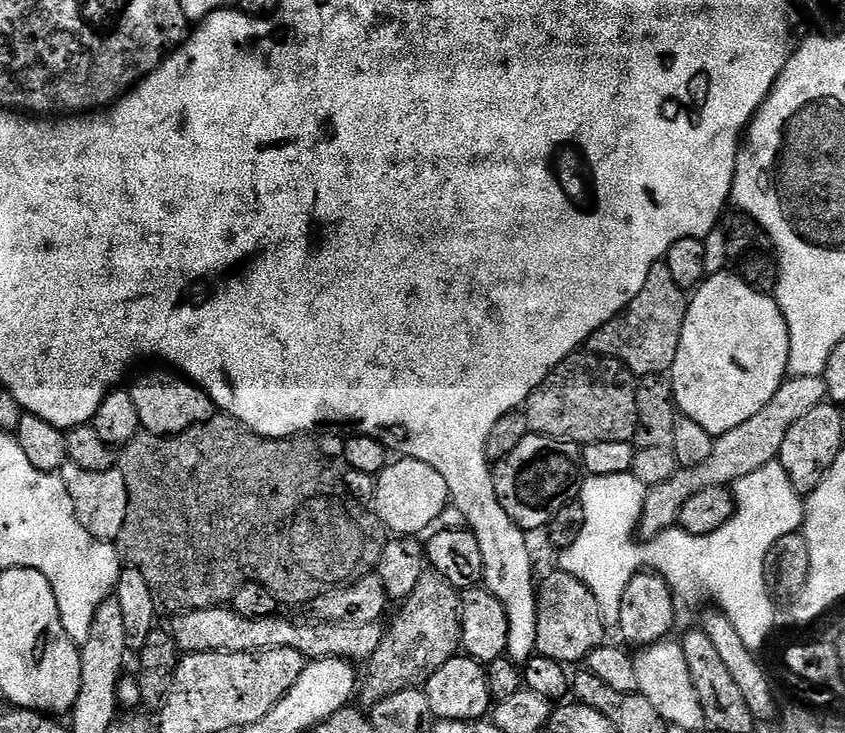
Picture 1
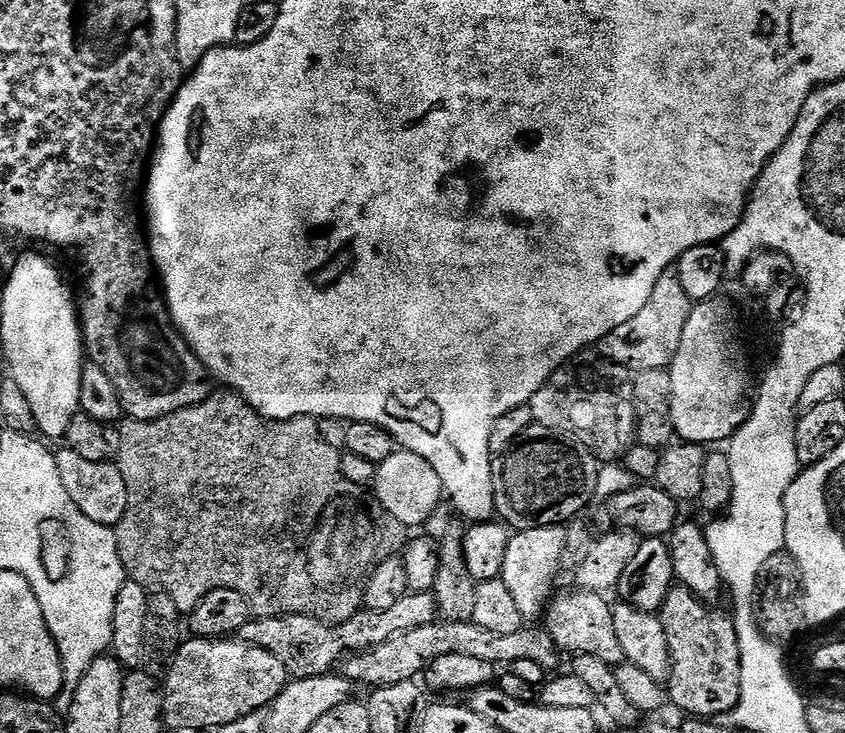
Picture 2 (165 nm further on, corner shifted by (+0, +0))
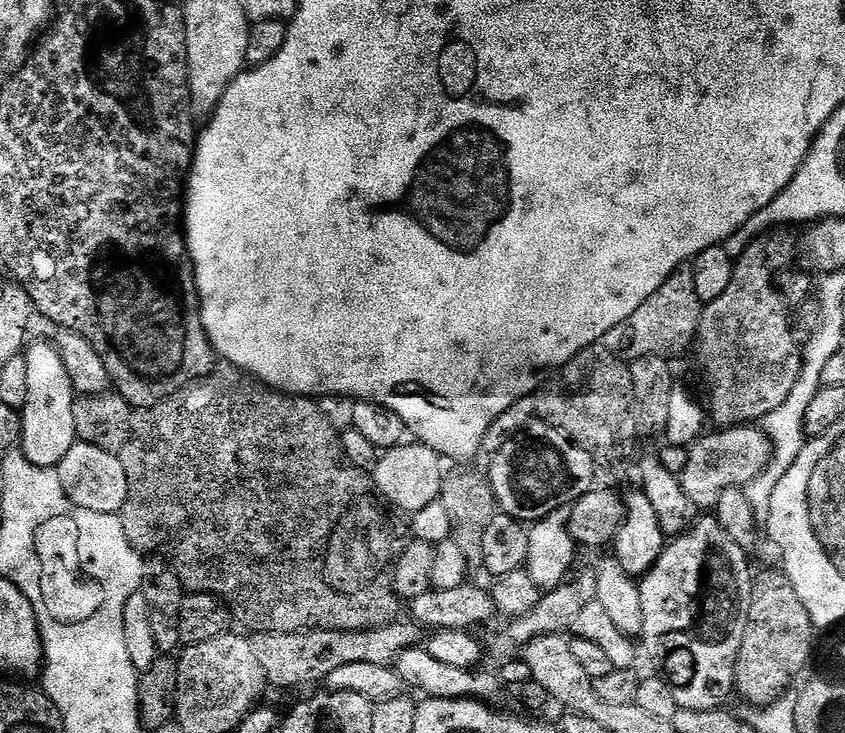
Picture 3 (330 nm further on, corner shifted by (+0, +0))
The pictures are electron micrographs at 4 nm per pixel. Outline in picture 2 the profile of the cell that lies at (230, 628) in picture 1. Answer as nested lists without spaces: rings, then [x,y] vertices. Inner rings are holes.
[[[409,592],[387,610],[361,610],[345,624],[323,624],[309,616],[262,616],[252,618],[242,626],[238,636],[243,643],[255,644],[257,648],[274,654],[278,662],[284,664],[289,677],[301,680],[329,675],[335,669],[332,667],[336,663],[337,667],[349,654],[367,652],[369,648],[386,642],[386,638],[394,638],[394,634],[435,624],[437,620],[435,595],[432,592]]]

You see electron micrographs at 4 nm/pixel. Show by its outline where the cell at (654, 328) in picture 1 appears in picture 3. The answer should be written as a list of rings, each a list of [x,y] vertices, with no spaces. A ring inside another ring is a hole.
[[[691,267],[677,268],[626,322],[618,322],[614,330],[604,335],[602,347],[610,350],[618,359],[631,362],[643,356],[663,356],[673,358],[679,352],[684,352],[693,347],[696,331],[700,325],[702,305],[698,294],[694,294],[694,278]]]

